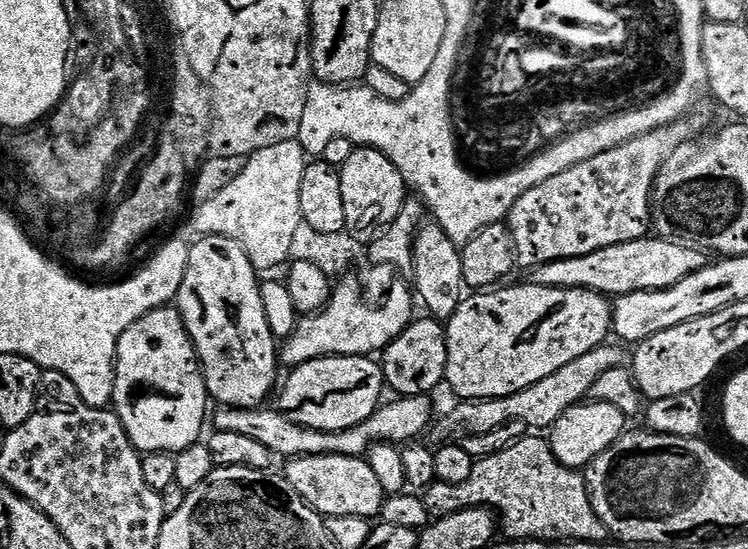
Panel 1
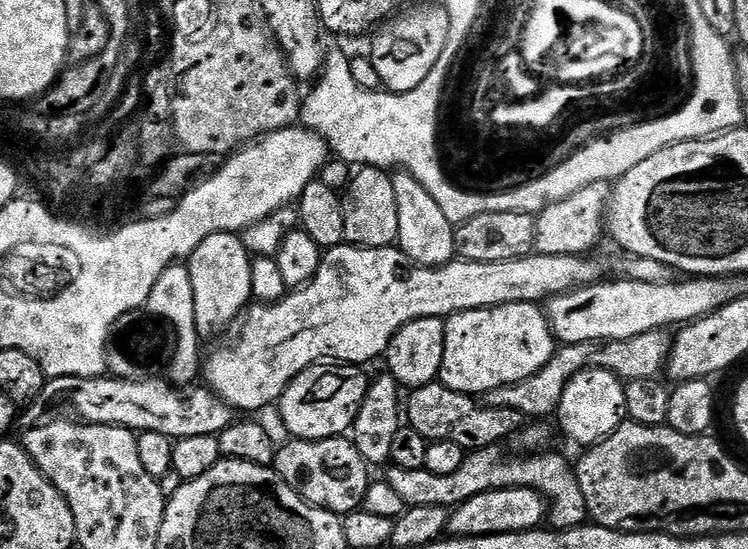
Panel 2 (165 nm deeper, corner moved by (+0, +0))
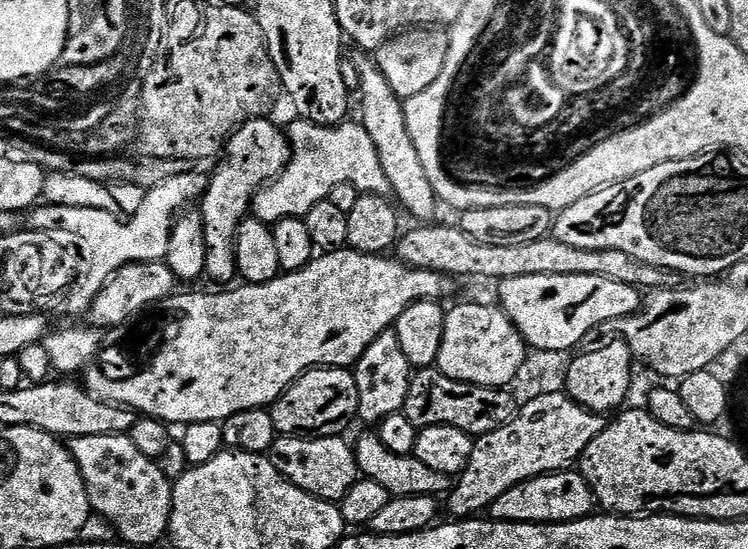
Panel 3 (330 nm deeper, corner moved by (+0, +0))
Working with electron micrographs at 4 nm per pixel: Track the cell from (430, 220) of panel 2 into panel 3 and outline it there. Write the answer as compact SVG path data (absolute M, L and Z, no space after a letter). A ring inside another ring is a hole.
M360 54L360 57L355 57L354 63L356 65L356 69L358 70L358 74L360 75L360 83L358 85L358 93L360 92L360 116L358 116L359 123L364 125L364 129L366 130L366 134L370 134L370 142L374 144L374 150L378 154L378 162L382 166L382 174L386 176L386 182L388 183L388 190L389 193L394 197L396 195L396 198L394 197L395 203L399 205L401 209L402 207L405 208L406 211L409 212L410 215L413 216L413 221L416 222L432 222L437 219L436 216L436 208L438 209L438 201L436 198L436 191L434 190L434 186L430 186L430 178L426 178L426 170L422 167L422 160L418 158L418 150L414 150L414 144L412 142L412 139L410 138L410 134L407 133L407 126L406 126L406 118L404 117L404 106L401 100L401 97L398 97L394 94L394 90L390 90L390 82L386 82L386 78L382 74L382 70L380 67L378 67L375 62L373 62L371 59L368 60L366 57L367 55Z

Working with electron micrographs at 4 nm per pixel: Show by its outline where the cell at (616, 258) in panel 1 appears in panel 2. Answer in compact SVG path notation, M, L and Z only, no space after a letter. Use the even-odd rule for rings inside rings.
M342 243L336 248L327 249L327 251L321 255L318 274L310 283L304 285L302 288L289 291L288 295L285 296L283 300L279 300L277 304L249 307L246 315L243 317L242 323L239 325L239 327L241 326L240 337L238 337L229 348L220 348L209 360L207 357L207 359L203 361L202 376L203 379L208 379L205 380L207 387L211 388L217 396L221 396L231 408L239 410L244 414L256 414L259 408L264 408L267 404L275 405L280 397L284 395L284 391L287 390L290 381L292 381L299 372L305 372L306 369L312 367L314 364L328 361L364 366L367 365L367 360L372 360L375 356L377 356L377 358L383 357L385 350L388 349L388 343L394 338L394 334L398 330L402 330L402 326L406 326L418 318L447 318L459 312L469 312L470 310L478 310L479 308L497 308L498 306L506 306L507 304L540 304L553 296L561 296L567 292L574 291L576 288L585 288L591 284L599 284L602 280L602 276L600 276L600 264L596 260L591 260L592 258L593 257L588 254L571 256L570 254L542 254L541 252L536 252L531 256L510 258L510 262L470 262L469 260L457 258L452 260L449 264L442 265L441 268L422 268L417 266L405 252L401 252L399 247L396 246L391 248L355 248L353 244Z

